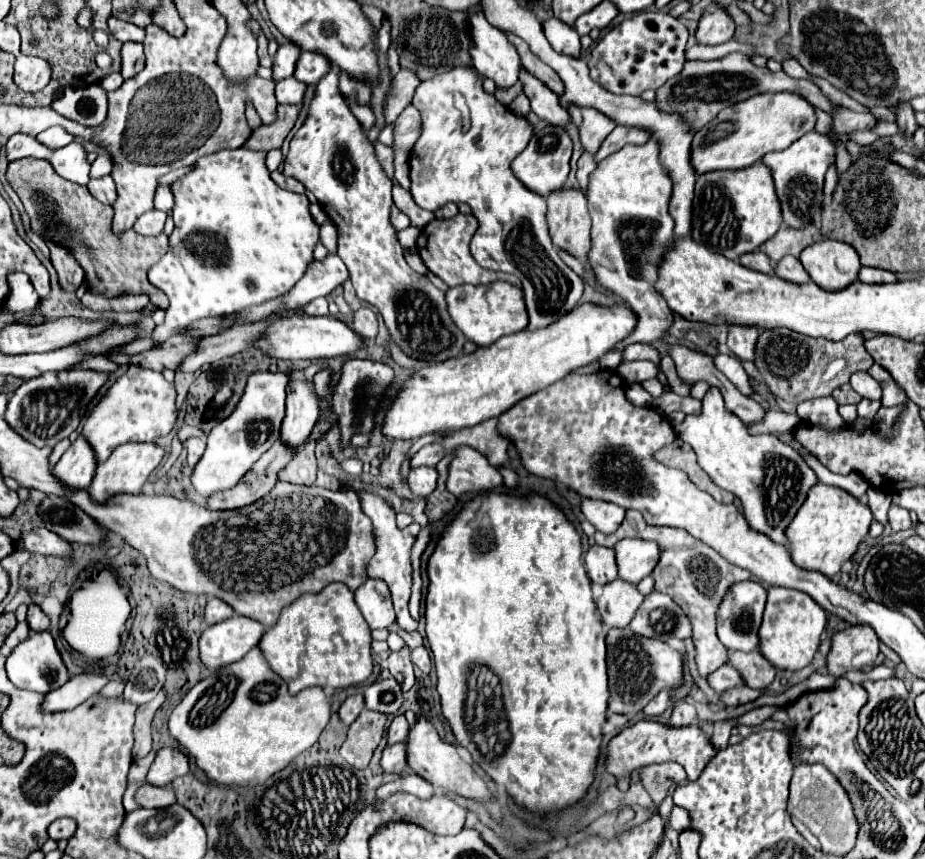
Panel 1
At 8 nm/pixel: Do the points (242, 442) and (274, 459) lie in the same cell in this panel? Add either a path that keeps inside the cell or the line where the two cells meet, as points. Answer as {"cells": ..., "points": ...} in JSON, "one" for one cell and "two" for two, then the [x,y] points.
{"cells":"two","points":[[237,484],[251,470],[252,465],[257,463],[268,452],[268,449],[273,447],[273,444],[279,440]]}

